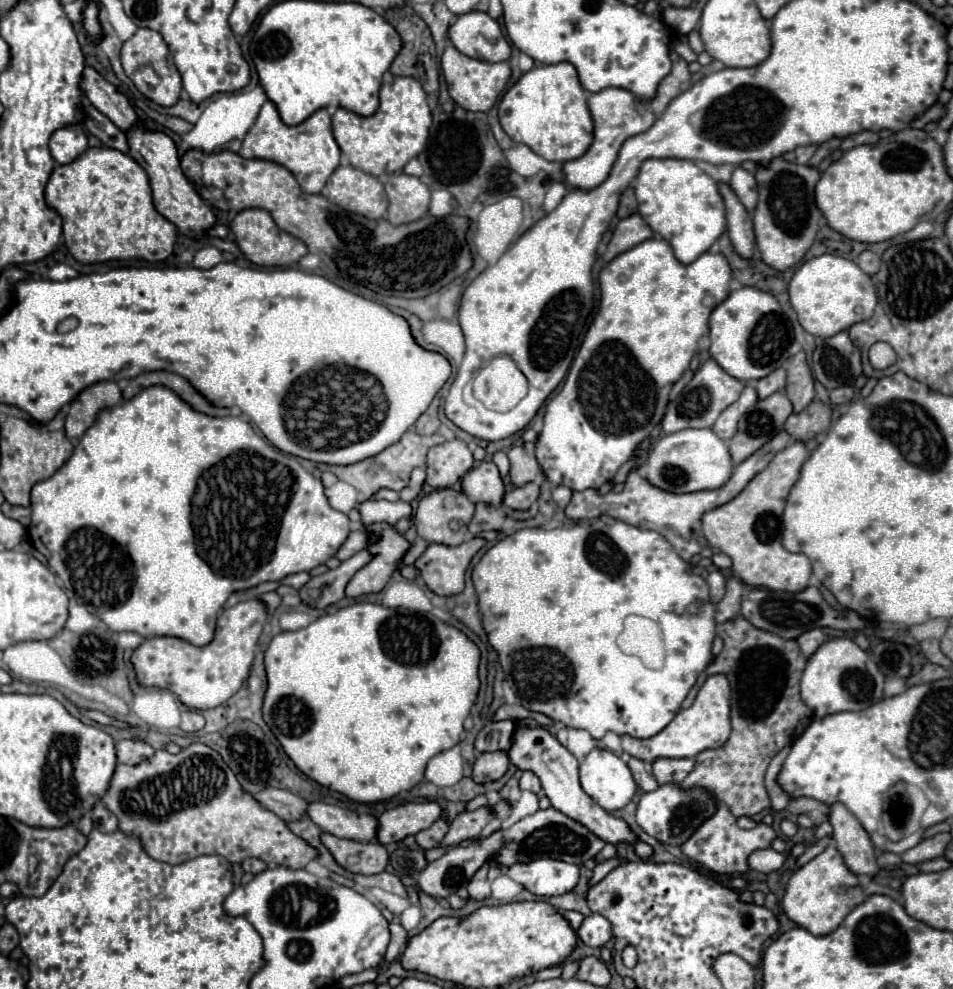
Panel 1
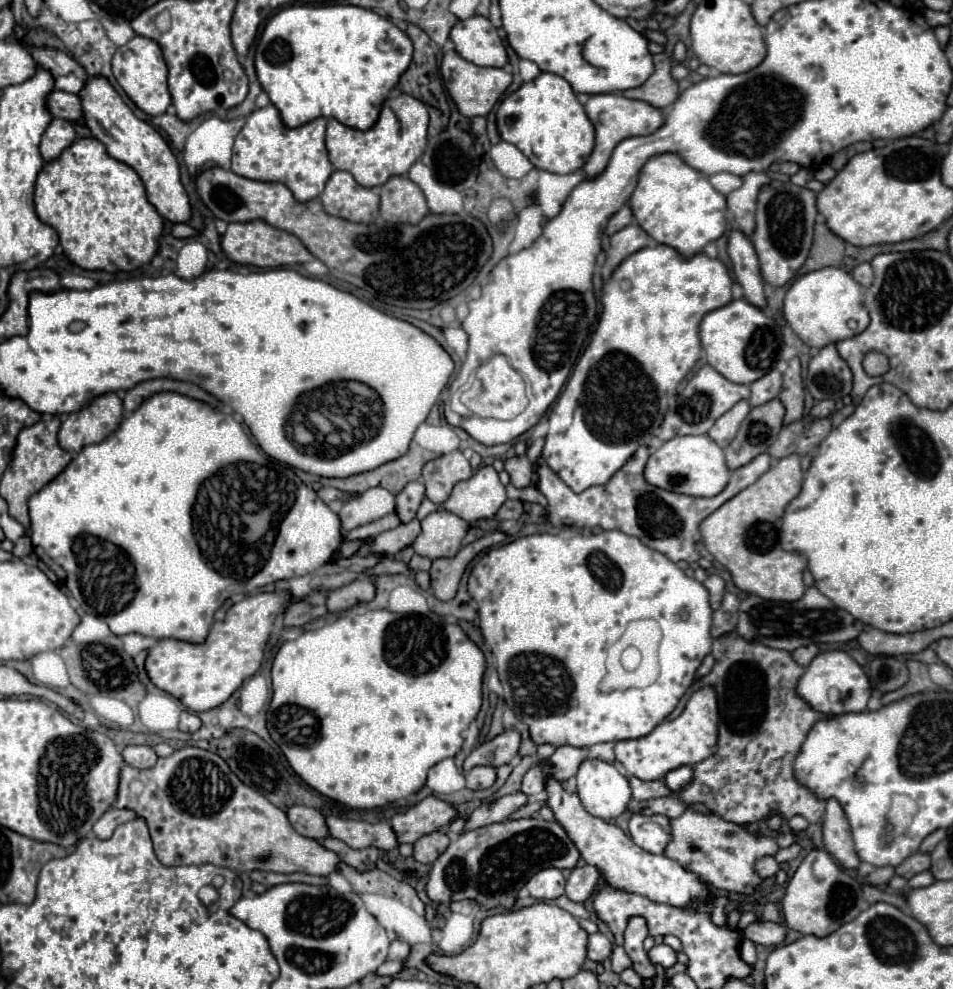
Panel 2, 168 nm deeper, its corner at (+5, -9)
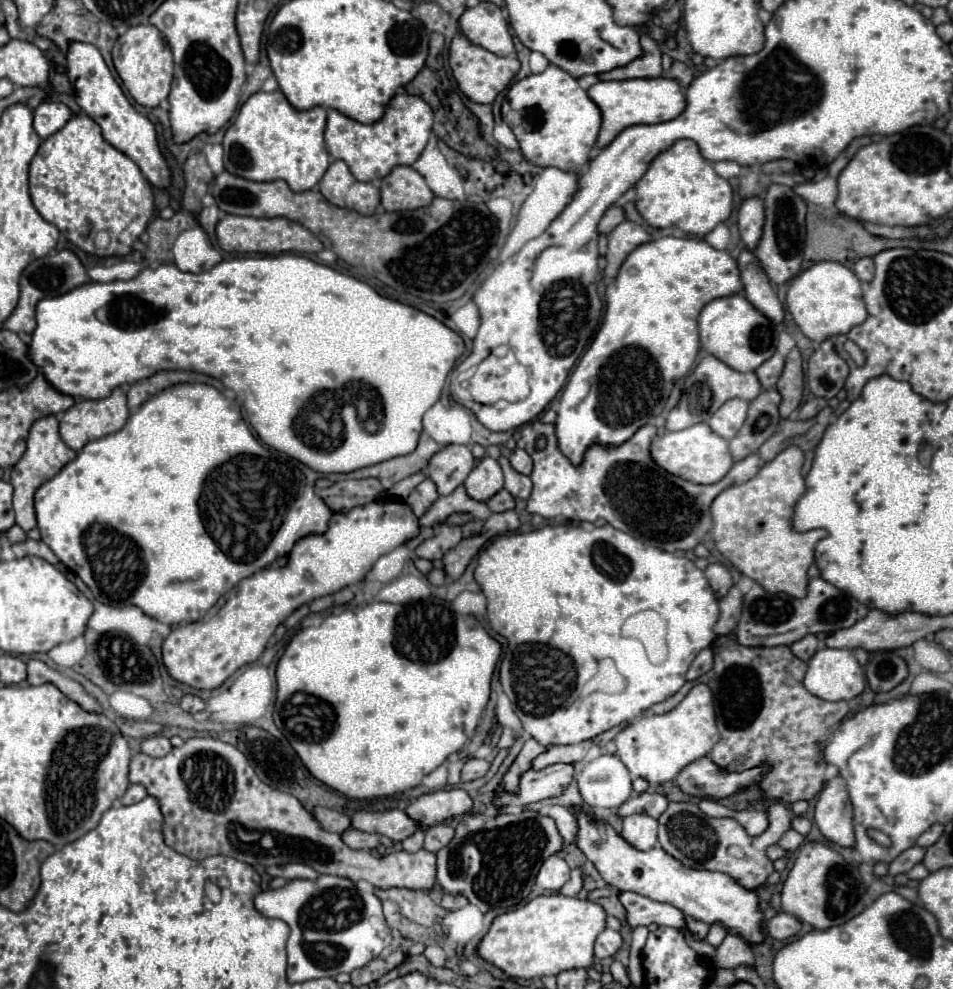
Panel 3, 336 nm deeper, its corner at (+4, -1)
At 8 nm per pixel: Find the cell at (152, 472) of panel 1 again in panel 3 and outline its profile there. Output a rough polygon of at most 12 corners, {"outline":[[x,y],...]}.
{"outline":[[180,383],[38,487],[100,603],[200,621],[324,533],[298,461]]}

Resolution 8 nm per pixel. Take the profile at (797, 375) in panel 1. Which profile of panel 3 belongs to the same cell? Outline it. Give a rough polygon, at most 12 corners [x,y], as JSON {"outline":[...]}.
{"outline":[[800,351],[786,357],[776,385],[782,395],[780,417],[786,419],[802,401]]}

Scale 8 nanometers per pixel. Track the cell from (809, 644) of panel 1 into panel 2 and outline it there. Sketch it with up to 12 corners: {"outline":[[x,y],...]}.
{"outline":[[817,645],[795,649],[793,659],[807,667],[817,653]]}

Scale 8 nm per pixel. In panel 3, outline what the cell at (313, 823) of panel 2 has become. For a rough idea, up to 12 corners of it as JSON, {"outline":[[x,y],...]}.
{"outline":[[314,807],[312,817],[332,833],[350,829],[350,817],[328,807]]}

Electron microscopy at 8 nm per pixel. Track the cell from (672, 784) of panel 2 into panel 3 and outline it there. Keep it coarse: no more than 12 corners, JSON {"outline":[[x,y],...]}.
{"outline":[[708,757],[686,765],[676,785],[698,797],[728,797],[756,785],[764,767],[720,771]]}

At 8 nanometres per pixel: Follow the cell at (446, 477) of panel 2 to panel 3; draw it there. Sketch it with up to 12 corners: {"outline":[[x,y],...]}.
{"outline":[[448,445],[432,455],[428,477],[450,495],[474,467],[468,445]]}

